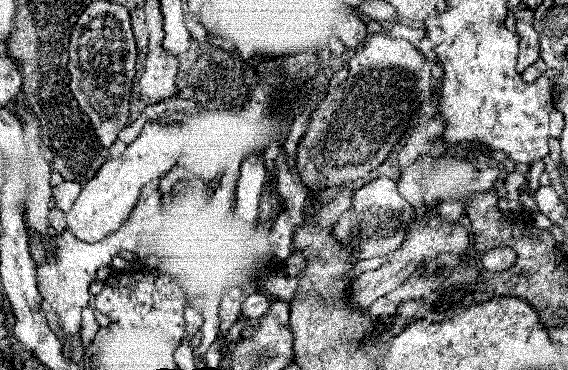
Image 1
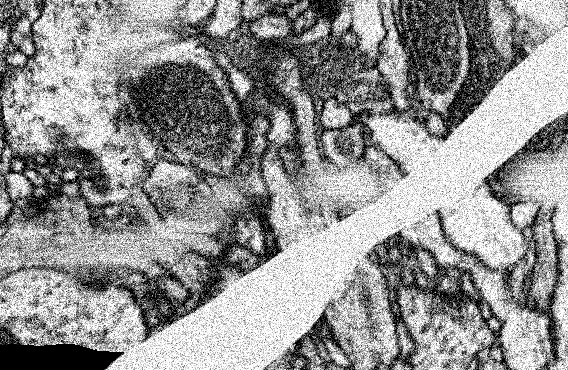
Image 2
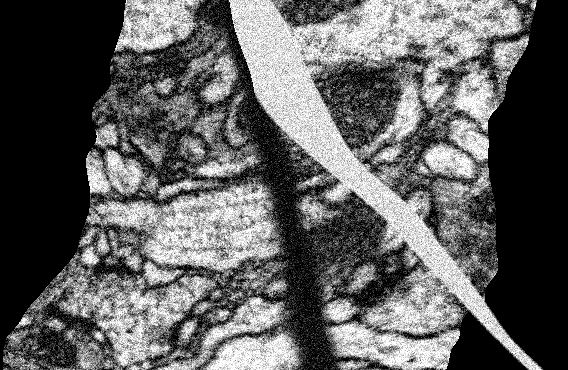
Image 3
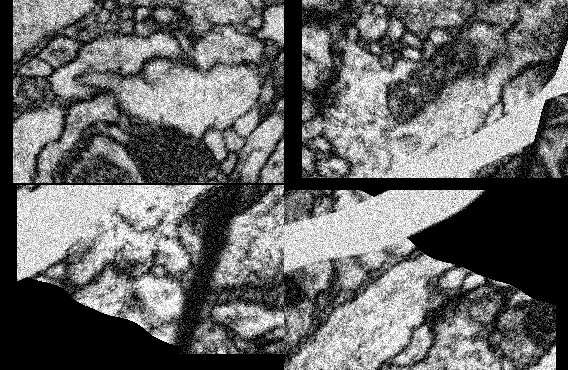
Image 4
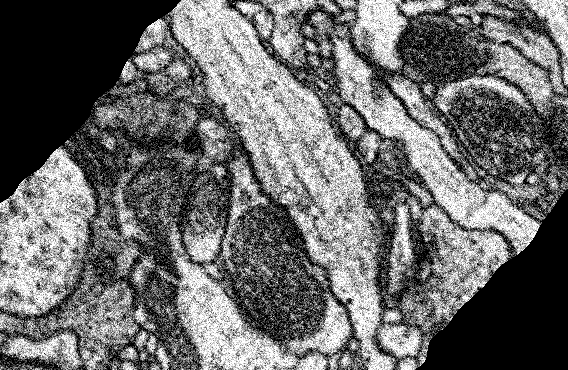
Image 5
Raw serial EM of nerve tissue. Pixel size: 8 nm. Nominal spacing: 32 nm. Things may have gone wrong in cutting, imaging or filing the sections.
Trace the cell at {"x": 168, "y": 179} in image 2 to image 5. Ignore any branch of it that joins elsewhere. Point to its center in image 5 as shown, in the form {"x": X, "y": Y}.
{"x": 201, "y": 221}

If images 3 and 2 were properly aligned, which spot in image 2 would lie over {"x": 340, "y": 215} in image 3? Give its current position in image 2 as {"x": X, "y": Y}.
{"x": 262, "y": 77}

